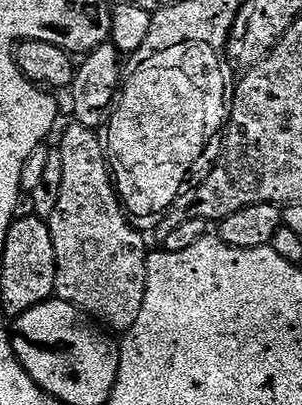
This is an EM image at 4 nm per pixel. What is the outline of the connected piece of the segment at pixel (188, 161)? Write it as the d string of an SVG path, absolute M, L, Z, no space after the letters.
M207 43L172 47L173 50L164 49L162 54L153 51L152 55L138 50L133 71L130 74L128 71L107 123L107 154L112 169L121 170L119 197L126 211L132 214L133 210L134 219L161 214L176 204L177 197L181 193L182 197L190 185L192 166L201 158L201 146L205 146L205 140L217 126L226 125L221 120L221 67L224 65L217 66L217 58L213 58L213 50Z

